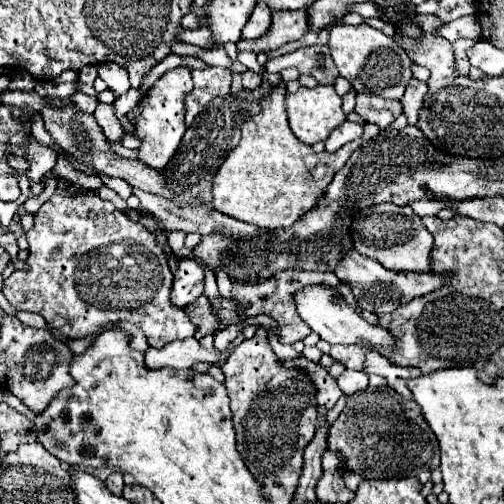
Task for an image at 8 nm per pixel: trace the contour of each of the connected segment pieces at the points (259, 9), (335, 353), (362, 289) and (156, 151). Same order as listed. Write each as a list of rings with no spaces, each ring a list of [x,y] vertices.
[[[258,2],[250,20],[242,30],[242,38],[260,38],[268,32],[270,24],[272,24],[272,10],[264,2]]]
[[[336,344],[332,346],[330,350],[330,356],[344,362],[346,368],[352,368],[352,370],[364,370],[364,350],[360,346],[346,346],[346,344]]]
[[[354,248],[348,250],[348,254],[340,260],[340,266],[334,270],[334,274],[342,282],[348,282],[354,288],[354,296],[358,300],[358,306],[362,310],[370,310],[374,314],[392,312],[400,304],[410,302],[412,298],[418,298],[418,296],[424,296],[432,290],[442,288],[452,278],[452,274],[438,274],[438,272],[394,272],[394,270],[386,270],[380,262],[362,256]]]
[[[174,68],[166,74],[160,76],[160,80],[148,90],[148,94],[144,96],[144,102],[142,102],[142,108],[134,108],[128,118],[132,120],[134,124],[134,134],[142,138],[142,146],[138,148],[140,152],[140,160],[146,162],[148,166],[152,166],[154,170],[164,170],[170,162],[170,158],[174,156],[174,152],[178,150],[180,146],[180,140],[186,132],[186,124],[184,124],[184,94],[192,90],[192,78],[190,78],[190,70],[188,68]]]

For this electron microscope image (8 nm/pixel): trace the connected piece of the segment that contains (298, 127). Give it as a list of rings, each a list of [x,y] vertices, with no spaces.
[[[300,86],[298,92],[286,96],[286,110],[294,136],[304,144],[326,140],[346,120],[342,100],[334,86]]]

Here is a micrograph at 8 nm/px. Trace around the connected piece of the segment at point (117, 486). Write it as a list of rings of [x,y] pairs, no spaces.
[[[112,472],[108,478],[106,478],[106,486],[112,494],[122,494],[122,488],[124,488],[124,480],[122,480],[122,472]]]

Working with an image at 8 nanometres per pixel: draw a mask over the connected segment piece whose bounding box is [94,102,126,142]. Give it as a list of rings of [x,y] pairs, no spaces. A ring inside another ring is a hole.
[[[98,102],[96,112],[94,112],[94,118],[96,118],[98,124],[102,126],[102,130],[104,130],[106,138],[108,138],[110,142],[122,142],[122,138],[124,138],[126,134],[124,134],[124,128],[122,128],[122,124],[118,122],[118,118],[116,118],[116,114],[114,114],[112,104]]]

